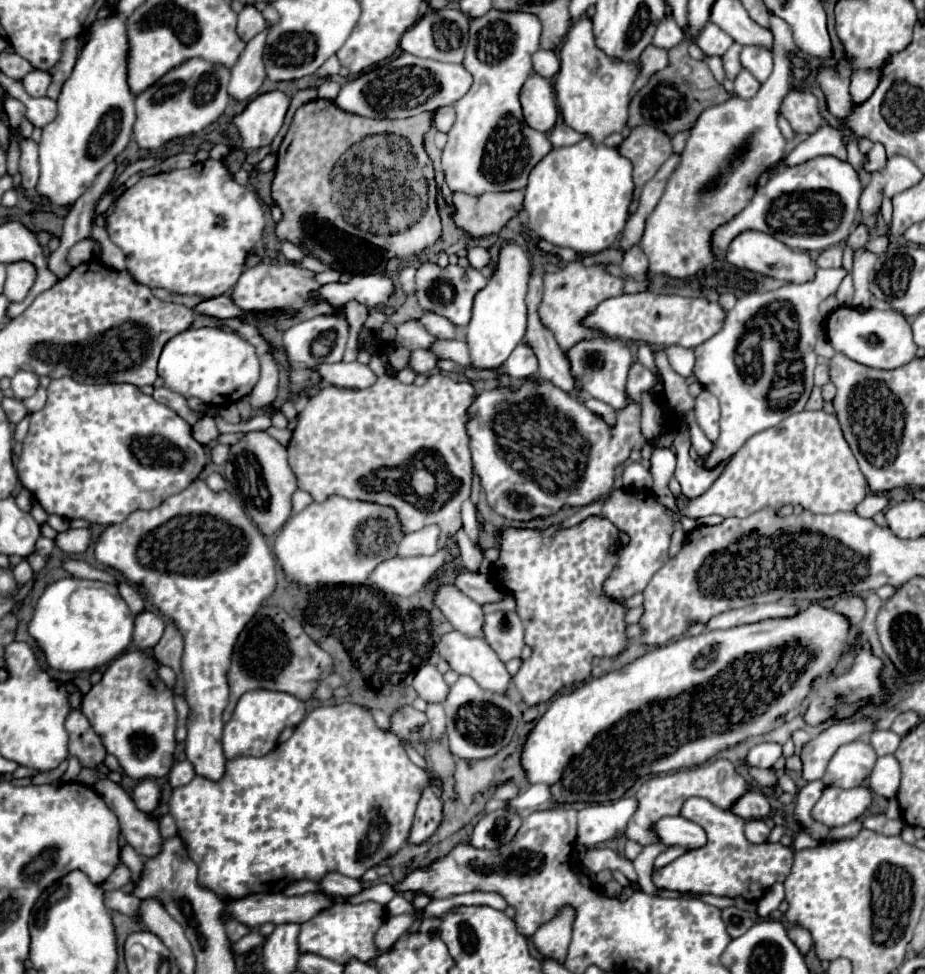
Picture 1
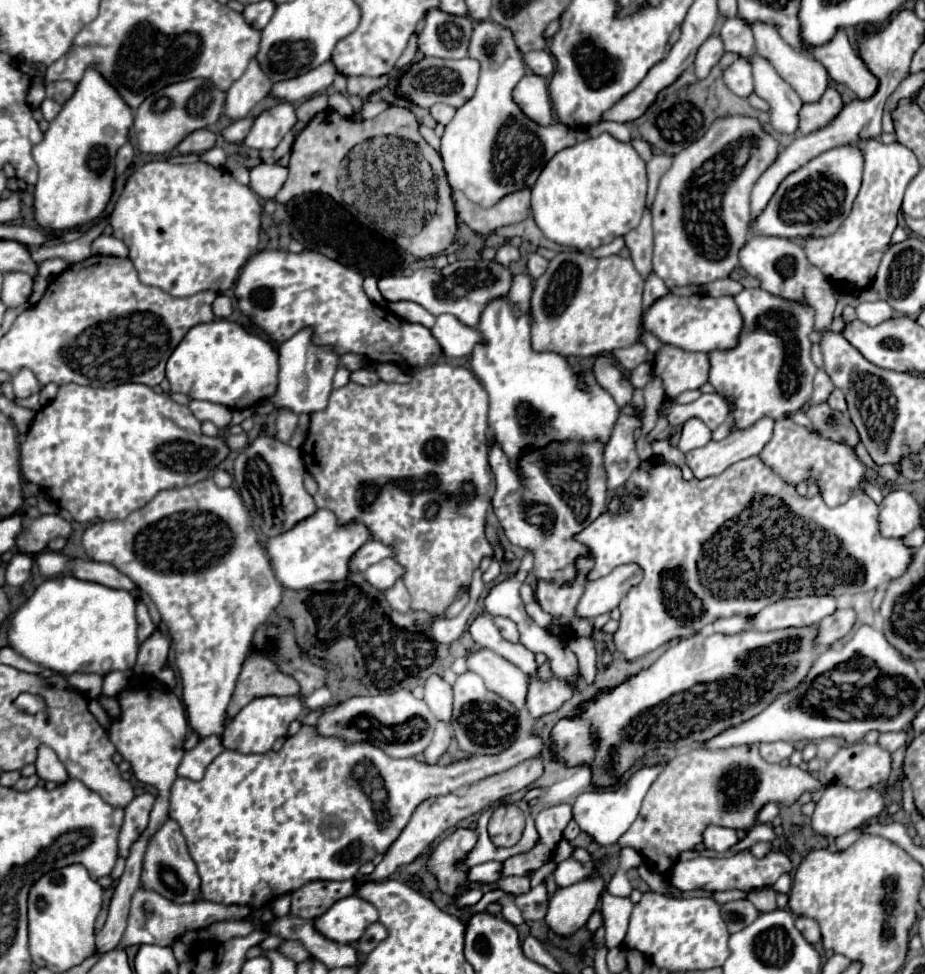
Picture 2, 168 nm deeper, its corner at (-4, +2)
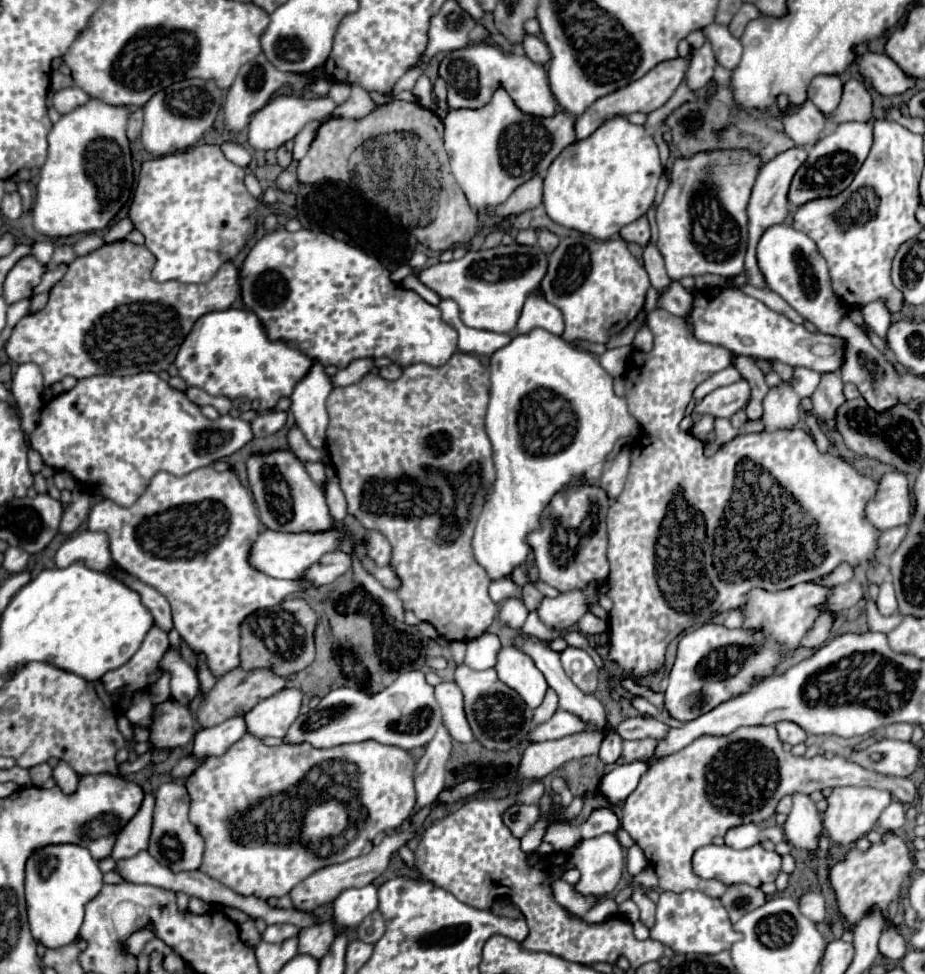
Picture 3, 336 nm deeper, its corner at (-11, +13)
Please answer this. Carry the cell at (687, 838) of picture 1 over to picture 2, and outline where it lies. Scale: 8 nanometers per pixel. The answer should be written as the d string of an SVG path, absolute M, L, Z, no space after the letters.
M708 826L702 832L702 842L706 848L716 850L716 852L726 852L730 846L738 842L738 834L732 828L722 828L722 826Z

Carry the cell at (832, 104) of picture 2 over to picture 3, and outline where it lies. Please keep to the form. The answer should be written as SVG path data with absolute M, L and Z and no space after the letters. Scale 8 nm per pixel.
M849 79L843 87L843 101L839 109L827 117L831 123L841 121L869 121L873 117L873 105L871 105L871 95L863 81Z

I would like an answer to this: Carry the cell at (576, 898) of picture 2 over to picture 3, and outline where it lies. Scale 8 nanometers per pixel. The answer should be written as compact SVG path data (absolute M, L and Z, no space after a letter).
M603 833L593 839L585 839L577 849L569 853L569 863L573 863L581 871L581 881L575 885L583 895L609 895L623 873L623 847L611 833Z

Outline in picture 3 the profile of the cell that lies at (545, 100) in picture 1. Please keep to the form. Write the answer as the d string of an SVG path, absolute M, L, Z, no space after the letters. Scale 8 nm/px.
M467 45L453 51L441 61L439 75L447 83L447 107L457 109L481 109L485 107L493 93L503 87L515 101L515 105L535 117L551 117L555 113L555 97L549 89L547 71L543 65L535 65L531 59L515 53L503 53L501 47L493 45Z

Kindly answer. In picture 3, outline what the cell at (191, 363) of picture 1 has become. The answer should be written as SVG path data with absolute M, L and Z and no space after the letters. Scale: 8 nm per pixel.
M249 309L213 311L197 319L185 337L175 365L179 377L209 395L225 395L229 399L247 397L259 401L259 413L275 409L281 397L289 397L295 385L309 373L313 359L299 353L283 341L271 341L255 313Z

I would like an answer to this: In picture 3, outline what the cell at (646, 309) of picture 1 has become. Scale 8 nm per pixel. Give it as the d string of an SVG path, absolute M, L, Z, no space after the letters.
M715 287L713 291L695 293L689 323L695 327L699 341L715 343L755 359L777 359L791 367L807 367L817 373L835 373L845 363L845 341L841 337L821 331L811 333L803 325L789 321L785 315L771 311L765 303L735 289Z

